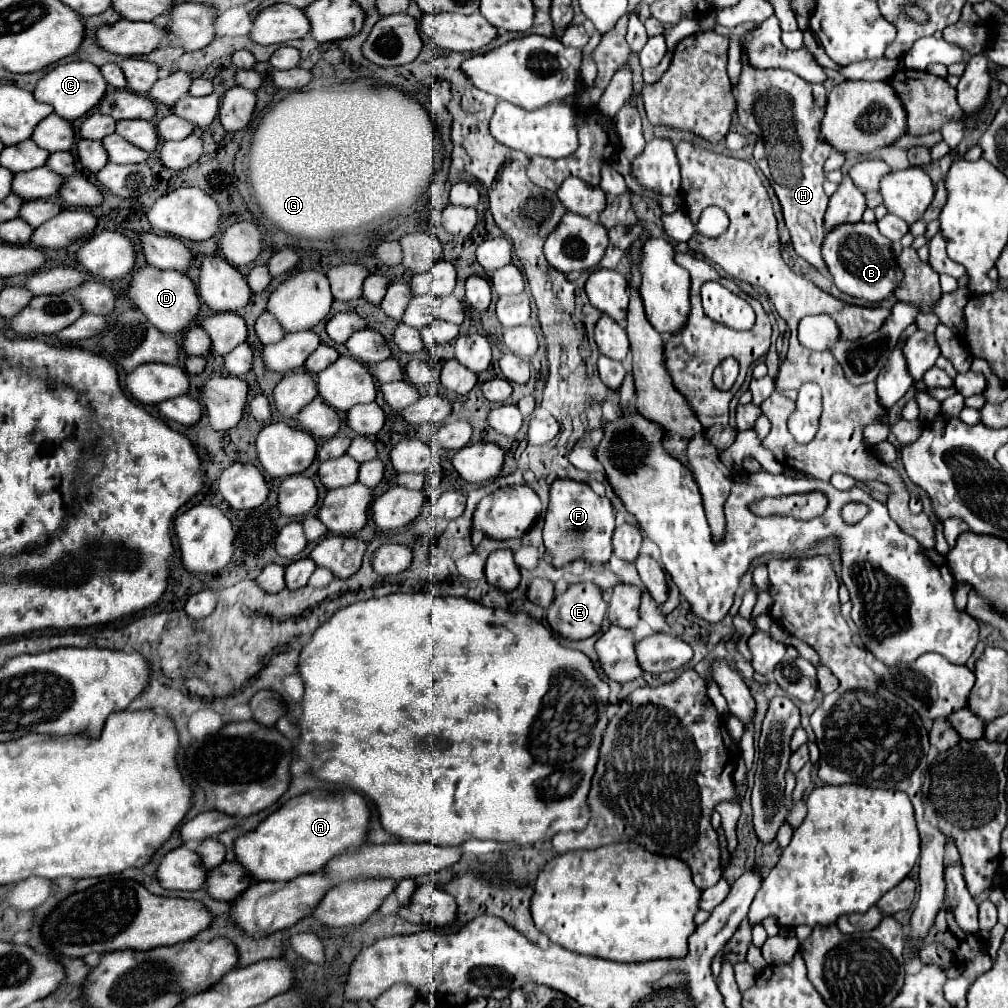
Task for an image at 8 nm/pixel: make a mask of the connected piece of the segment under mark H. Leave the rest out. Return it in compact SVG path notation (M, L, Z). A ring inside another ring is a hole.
M742 51L742 73L738 77L738 83L732 85L734 99L736 99L736 113L740 117L740 123L744 129L756 135L756 147L754 147L754 161L758 163L760 171L770 181L784 213L786 227L790 229L792 247L796 255L806 259L808 263L816 265L818 269L824 269L824 261L820 255L820 245L824 241L824 211L828 205L828 195L824 193L824 161L830 155L832 147L830 143L822 143L818 135L818 127L822 121L822 115L826 113L826 87L824 85L812 85L800 79L796 73L786 69L756 69L750 67L746 59L746 51Z

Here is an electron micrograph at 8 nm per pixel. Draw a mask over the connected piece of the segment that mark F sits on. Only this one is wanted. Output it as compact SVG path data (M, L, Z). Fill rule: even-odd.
M556 479L550 487L550 505L544 525L544 547L554 557L554 567L562 567L576 557L584 557L592 565L602 565L612 553L614 507L608 497L596 495L588 483L576 479Z

